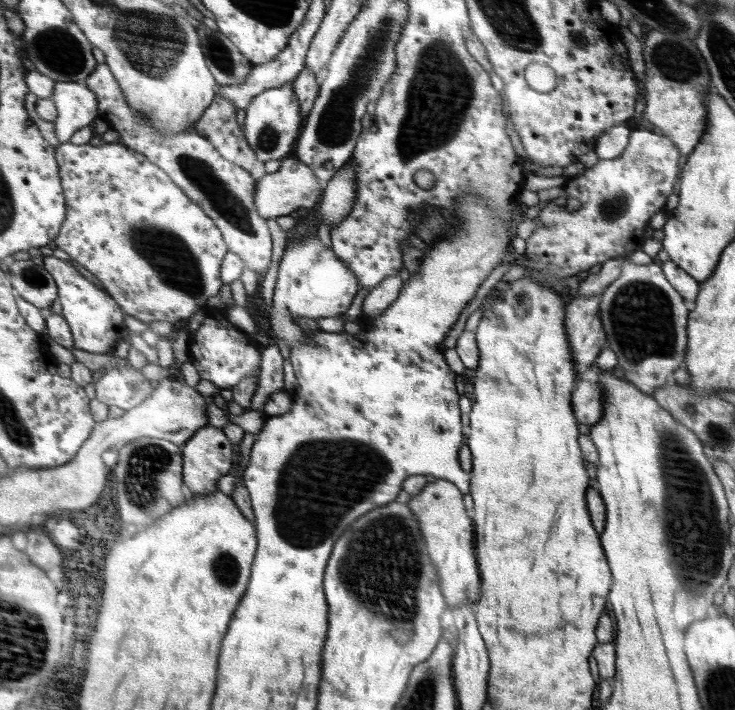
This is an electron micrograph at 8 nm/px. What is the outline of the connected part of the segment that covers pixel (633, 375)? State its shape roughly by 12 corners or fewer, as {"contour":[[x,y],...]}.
{"contour":[[657,263],[601,294],[609,347],[653,396],[684,366],[690,310]]}

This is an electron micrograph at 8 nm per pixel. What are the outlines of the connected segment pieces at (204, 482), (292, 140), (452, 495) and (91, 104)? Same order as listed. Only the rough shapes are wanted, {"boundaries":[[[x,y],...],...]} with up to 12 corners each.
{"boundaries":[[[206,425],[184,443],[193,495],[217,491],[233,468],[224,431]],[[293,87],[257,95],[241,113],[263,165],[296,144],[302,119]],[[436,479],[407,502],[450,608],[480,574],[462,493]],[[86,82],[57,83],[55,133],[71,142],[101,114]]]}

